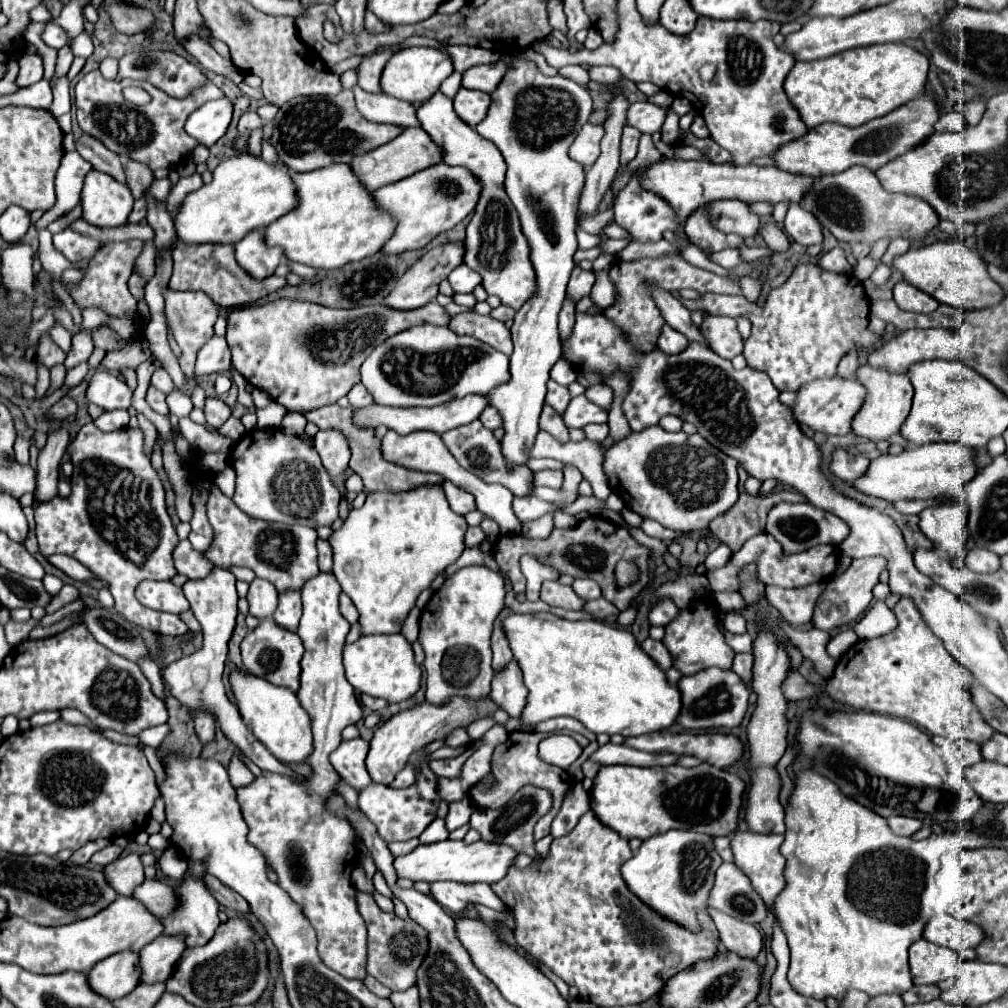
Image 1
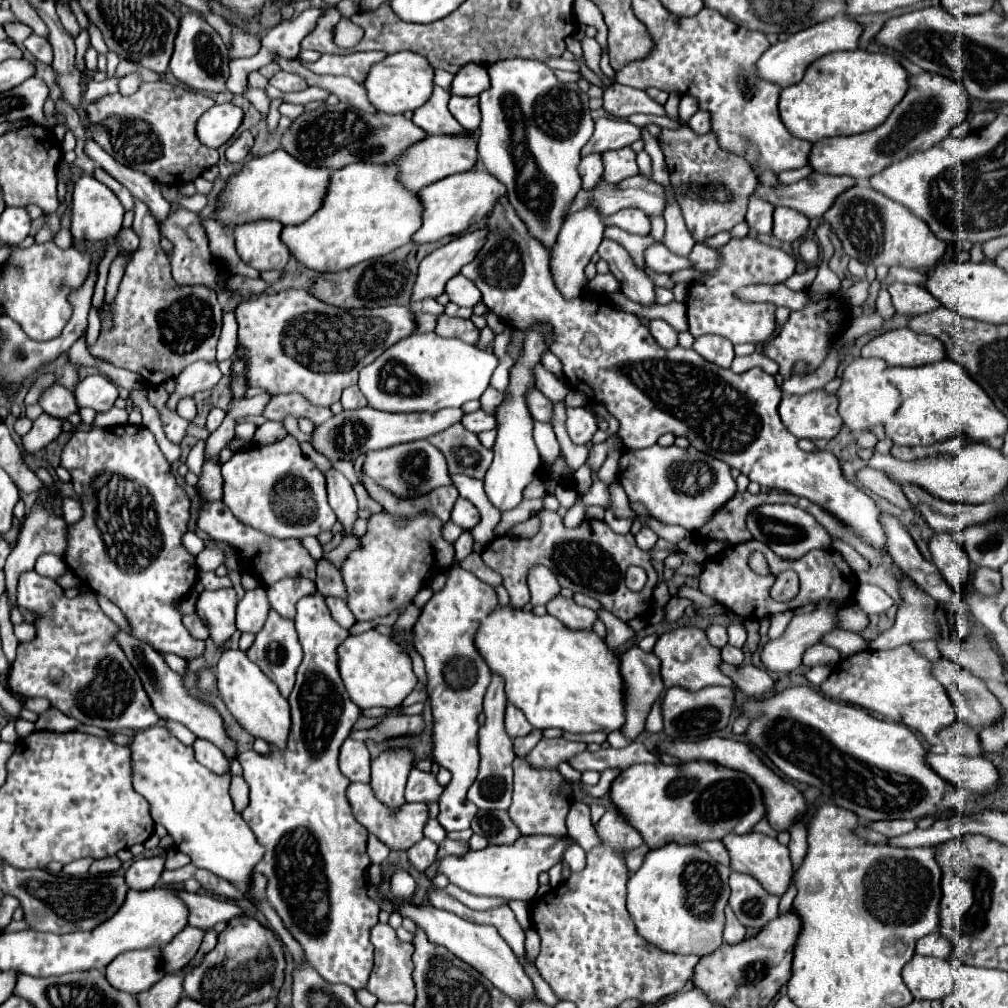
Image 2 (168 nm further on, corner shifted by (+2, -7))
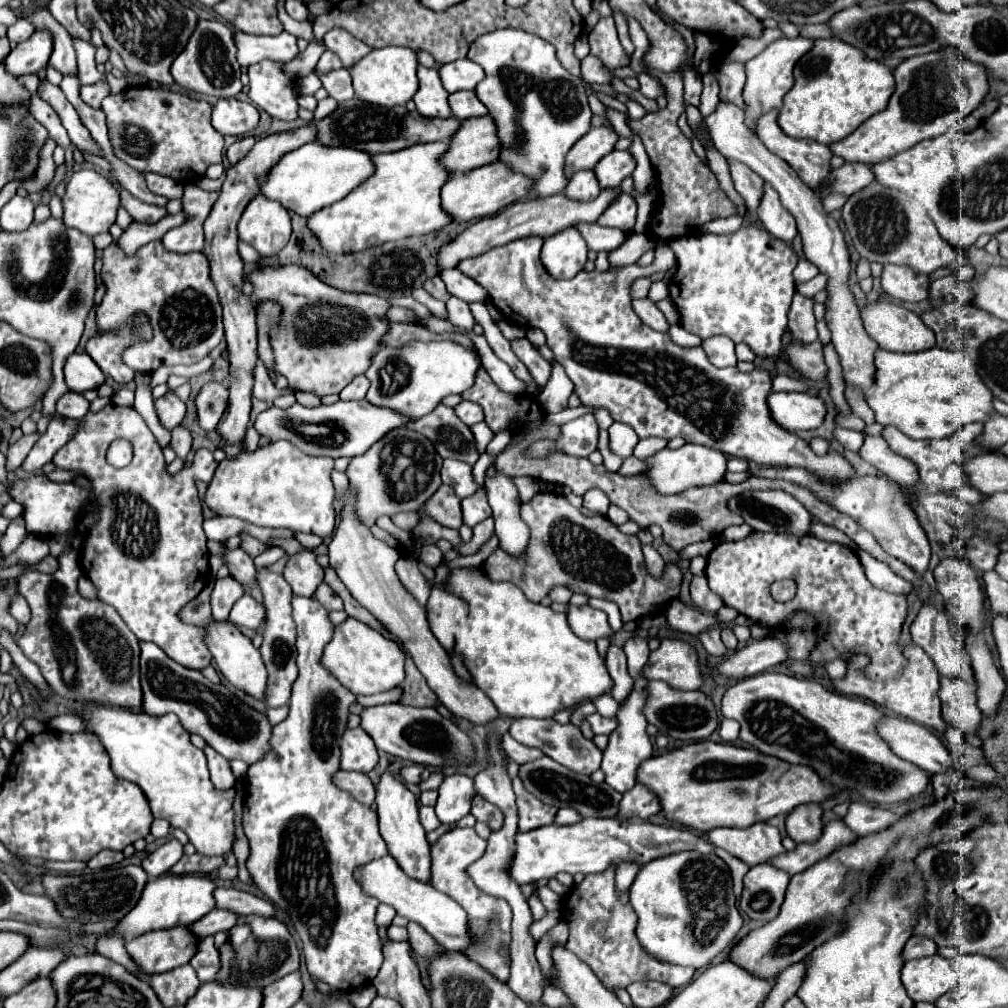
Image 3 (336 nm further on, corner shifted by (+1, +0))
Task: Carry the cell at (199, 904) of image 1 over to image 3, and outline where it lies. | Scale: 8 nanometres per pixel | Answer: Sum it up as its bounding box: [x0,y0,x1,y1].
[189,936,219,982]

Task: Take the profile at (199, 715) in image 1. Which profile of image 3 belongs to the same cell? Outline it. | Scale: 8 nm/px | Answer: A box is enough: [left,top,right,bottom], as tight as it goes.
[205,746,235,790]

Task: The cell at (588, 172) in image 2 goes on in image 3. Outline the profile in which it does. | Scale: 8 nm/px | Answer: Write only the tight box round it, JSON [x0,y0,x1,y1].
[563,172,601,202]

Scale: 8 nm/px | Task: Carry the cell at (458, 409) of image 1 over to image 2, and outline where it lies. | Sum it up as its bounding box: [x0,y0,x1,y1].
[312,407,464,459]

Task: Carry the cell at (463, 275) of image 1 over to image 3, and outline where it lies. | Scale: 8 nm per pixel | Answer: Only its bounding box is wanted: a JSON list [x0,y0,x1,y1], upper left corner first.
[441,268,489,302]

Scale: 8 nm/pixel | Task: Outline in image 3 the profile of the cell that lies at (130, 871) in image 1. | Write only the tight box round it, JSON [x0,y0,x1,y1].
[143,840,183,878]

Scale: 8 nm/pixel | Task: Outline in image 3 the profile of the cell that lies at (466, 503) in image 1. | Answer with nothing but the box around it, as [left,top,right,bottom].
[461,488,491,528]

